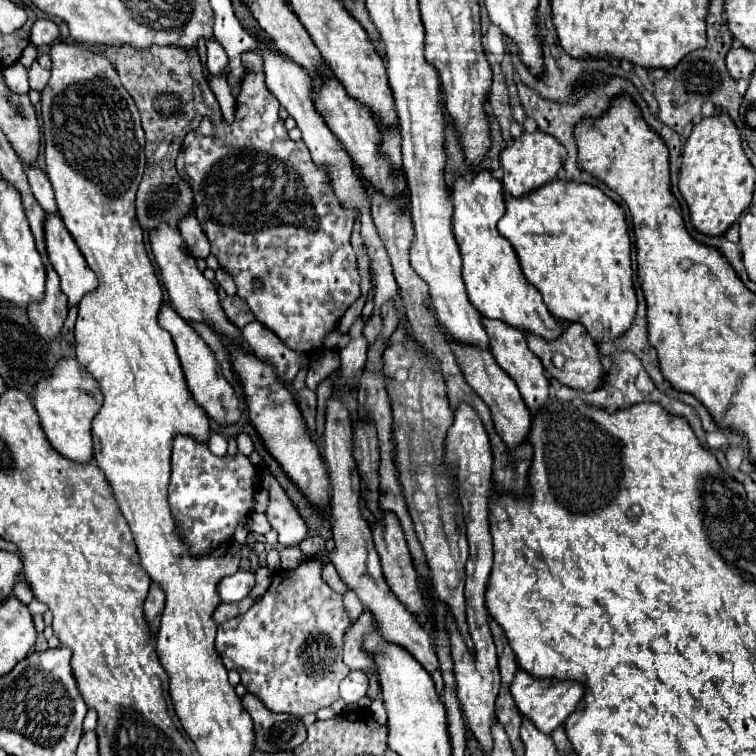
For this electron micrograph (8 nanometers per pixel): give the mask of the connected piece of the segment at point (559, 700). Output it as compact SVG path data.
M519 669L513 685L511 695L523 715L527 715L535 727L539 727L543 733L553 733L559 725L567 721L567 717L575 711L577 703L581 701L585 689L579 687L575 681L559 681L559 679L537 679L527 675L527 671Z

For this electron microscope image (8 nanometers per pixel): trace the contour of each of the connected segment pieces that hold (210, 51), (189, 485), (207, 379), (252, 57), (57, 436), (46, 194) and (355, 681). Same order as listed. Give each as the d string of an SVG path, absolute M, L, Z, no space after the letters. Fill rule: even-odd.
M209 41L207 43L207 69L211 75L225 75L227 67L227 53L223 51L221 43Z
M175 435L173 439L173 473L171 473L171 485L169 485L169 507L175 519L175 527L179 533L179 539L183 539L183 545L189 547L191 557L201 557L205 553L211 553L221 543L231 541L235 535L235 529L239 523L247 521L255 507L255 493L261 487L261 471L257 465L251 463L247 455L237 451L235 455L223 455L217 457L209 451L205 443L197 443L191 435Z
M169 303L161 305L157 321L173 337L173 343L175 343L175 349L177 349L177 355L179 355L179 361L181 361L181 369L183 369L187 387L189 387L191 397L195 399L195 403L201 405L207 411L207 415L213 417L217 423L235 423L239 419L239 415L241 415L241 401L235 395L229 381L223 377L221 365L217 363L217 359L215 359L213 351L207 347L207 343L195 333L195 329L187 321L183 321L175 313L175 309Z
M247 51L241 55L241 61L245 65L245 69L248 71L261 72L263 70L263 62L261 57L253 51Z
M75 359L59 361L59 365L55 365L51 375L45 375L39 381L39 385L35 385L31 393L31 401L35 405L41 429L47 435L53 449L77 463L89 463L91 461L91 419L99 411L103 397L99 395L97 383L87 373L81 373L79 363Z
M25 165L25 173L27 173L27 179L31 183L31 189L33 189L35 199L39 201L39 205L47 213L53 213L57 209L57 205L55 205L53 189L51 189L51 183L49 183L47 175L39 167L35 167L35 165Z
M351 671L343 681L341 681L341 699L347 705L357 703L365 693L367 693L367 677L363 671Z

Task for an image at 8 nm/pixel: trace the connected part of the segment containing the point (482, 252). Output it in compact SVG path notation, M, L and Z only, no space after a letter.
M477 171L477 173L459 175L455 177L453 187L449 189L449 201L453 205L453 235L463 257L463 279L465 279L471 303L489 319L501 319L503 323L517 327L521 331L533 331L547 341L555 339L561 333L559 321L547 311L539 289L535 289L535 285L527 281L513 245L497 231L497 221L505 213L505 193L503 193L501 181L493 177L493 171Z

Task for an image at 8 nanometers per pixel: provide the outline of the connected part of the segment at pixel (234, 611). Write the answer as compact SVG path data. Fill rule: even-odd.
M221 603L213 613L213 621L217 625L221 625L221 623L225 623L231 617L237 617L237 615L239 615L239 603Z

